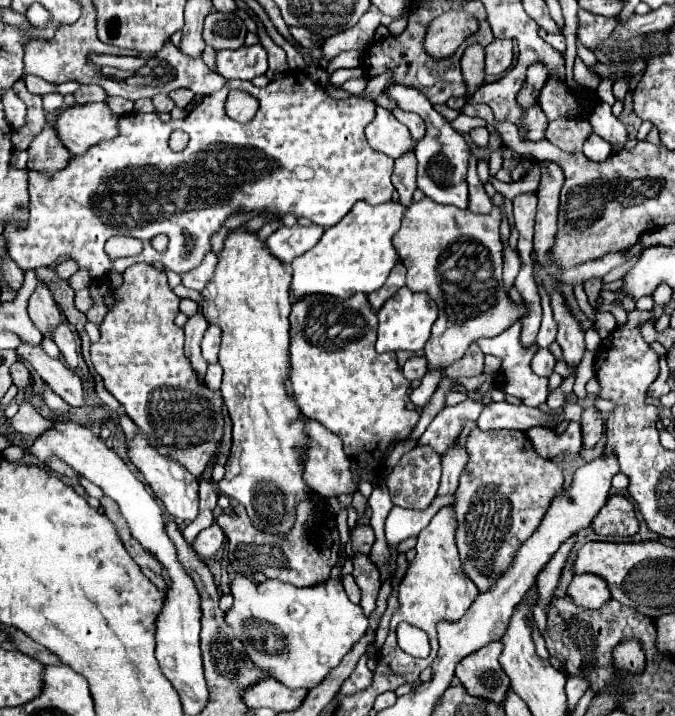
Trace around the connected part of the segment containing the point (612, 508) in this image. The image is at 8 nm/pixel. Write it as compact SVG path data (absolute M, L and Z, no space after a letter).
M615 494L613 500L607 500L597 514L597 526L593 526L593 532L599 536L633 536L637 530L639 520L635 508L623 494Z

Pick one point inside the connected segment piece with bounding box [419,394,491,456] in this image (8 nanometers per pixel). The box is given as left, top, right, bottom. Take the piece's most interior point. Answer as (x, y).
(442, 432)

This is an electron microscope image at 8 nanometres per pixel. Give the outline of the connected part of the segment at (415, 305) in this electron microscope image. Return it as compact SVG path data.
M407 286L399 288L393 298L383 304L379 310L379 330L377 330L377 352L397 352L397 350L409 350L419 352L425 348L425 342L429 340L431 326L437 318L437 306L427 294L415 294Z

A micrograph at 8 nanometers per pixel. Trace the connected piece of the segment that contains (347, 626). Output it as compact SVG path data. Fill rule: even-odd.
M239 574L231 582L231 594L235 602L233 608L225 612L227 624L245 642L247 656L289 688L315 688L329 674L329 670L341 662L341 658L349 652L349 646L353 646L369 626L361 606L347 598L339 578L321 586L299 588L279 580L265 580L255 584L247 576ZM247 622L265 622L273 626L275 634L279 634L285 642L281 652L261 658L261 648L257 648L253 636L249 634L245 626Z

